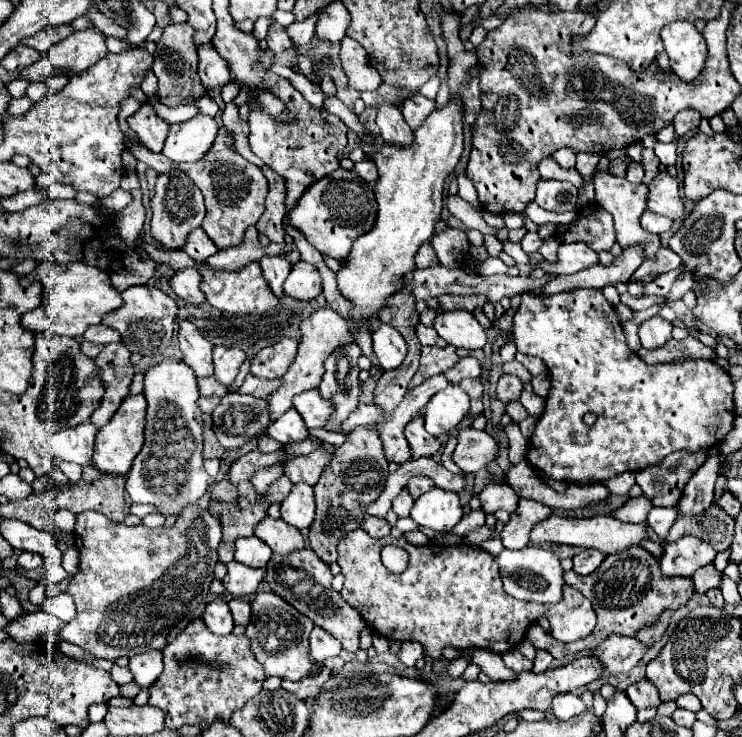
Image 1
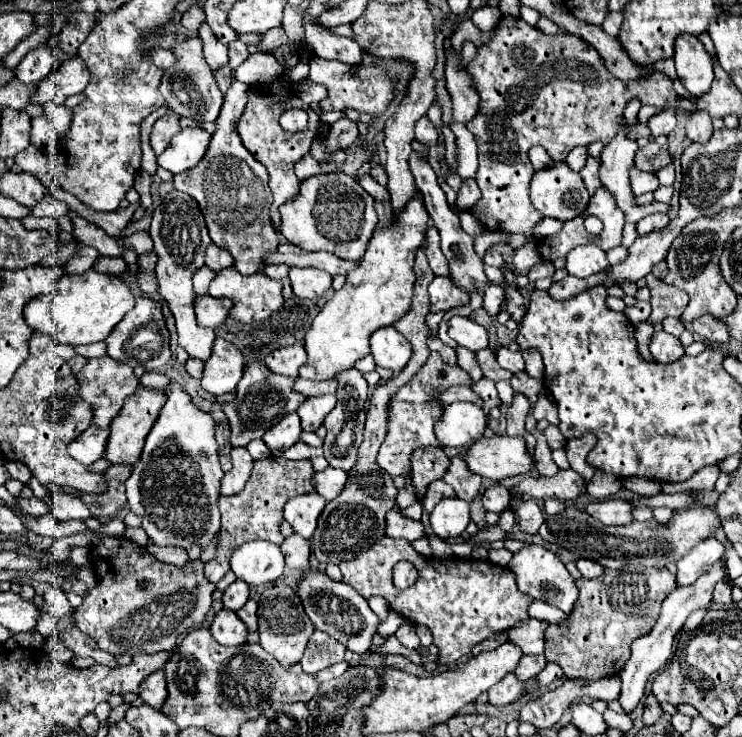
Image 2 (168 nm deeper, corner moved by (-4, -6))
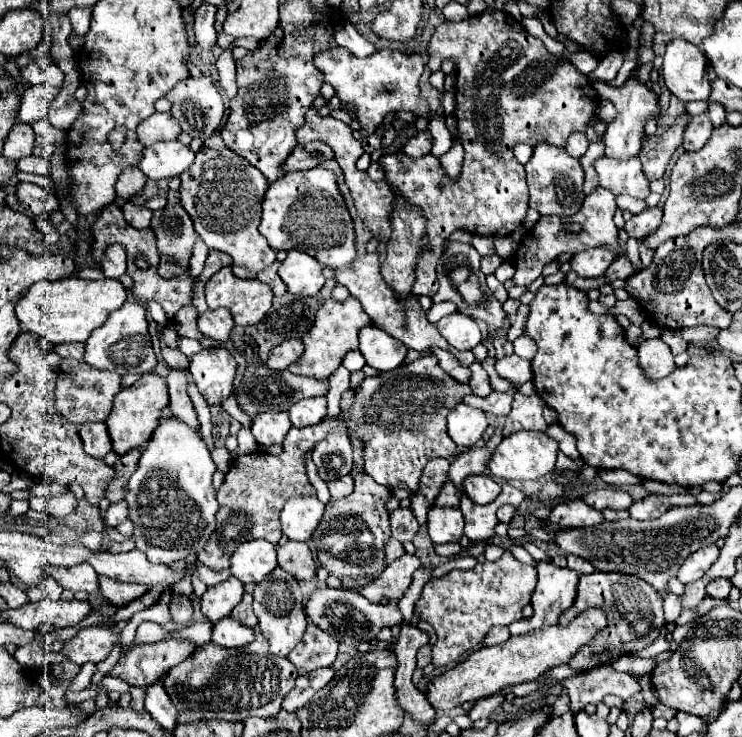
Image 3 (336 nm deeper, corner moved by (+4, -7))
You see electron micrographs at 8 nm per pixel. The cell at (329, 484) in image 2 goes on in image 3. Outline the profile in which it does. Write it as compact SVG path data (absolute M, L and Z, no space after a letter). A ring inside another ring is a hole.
M341 476L337 480L329 480L327 488L331 492L331 498L345 498L353 492L353 478L351 476Z

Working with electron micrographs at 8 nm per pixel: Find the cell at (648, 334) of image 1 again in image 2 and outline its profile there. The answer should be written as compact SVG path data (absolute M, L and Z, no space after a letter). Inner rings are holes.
M659 331L653 335L649 351L657 363L673 363L685 353L681 347L681 341L665 331Z

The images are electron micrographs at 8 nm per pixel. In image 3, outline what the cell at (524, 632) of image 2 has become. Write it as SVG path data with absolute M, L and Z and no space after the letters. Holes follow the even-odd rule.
M537 562L537 586L533 590L533 616L508 626L511 635L521 635L557 624L559 616L573 604L579 576L569 568L559 568L553 562Z

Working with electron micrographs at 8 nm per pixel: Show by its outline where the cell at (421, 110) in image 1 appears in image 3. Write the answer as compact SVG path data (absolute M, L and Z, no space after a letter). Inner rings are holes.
M425 130L425 132L417 132L415 136L411 136L411 138L407 140L403 152L409 154L409 156L413 156L413 158L419 158L419 156L423 156L423 154L429 154L431 144L433 144L433 140L427 130Z

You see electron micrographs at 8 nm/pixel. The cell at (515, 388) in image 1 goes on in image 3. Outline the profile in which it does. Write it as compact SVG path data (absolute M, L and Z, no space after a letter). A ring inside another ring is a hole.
M521 392L513 398L513 408L507 414L503 436L509 436L519 430L545 430L547 422L543 420L543 404L537 394L525 396Z

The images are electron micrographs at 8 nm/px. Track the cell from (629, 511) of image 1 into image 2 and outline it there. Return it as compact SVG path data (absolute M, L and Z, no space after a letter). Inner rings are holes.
M621 499L595 501L595 503L589 503L585 507L585 511L605 525L627 525L633 521L633 517L631 517L633 505L629 505L629 501L621 501Z

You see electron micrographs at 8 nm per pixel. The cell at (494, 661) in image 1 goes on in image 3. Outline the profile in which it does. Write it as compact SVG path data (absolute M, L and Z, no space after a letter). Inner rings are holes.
M493 694L489 698L481 698L475 702L475 706L469 710L469 718L471 720L481 720L481 718L489 718L491 712L505 702L505 696L503 694Z

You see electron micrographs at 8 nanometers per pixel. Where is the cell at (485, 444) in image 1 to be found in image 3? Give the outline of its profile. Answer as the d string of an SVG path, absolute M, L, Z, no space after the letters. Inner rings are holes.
M515 432L497 446L497 450L491 454L491 458L485 462L487 470L491 476L505 480L505 482L521 482L521 480L533 480L533 478L543 478L549 472L555 470L555 460L557 460L557 442L549 438L543 432Z

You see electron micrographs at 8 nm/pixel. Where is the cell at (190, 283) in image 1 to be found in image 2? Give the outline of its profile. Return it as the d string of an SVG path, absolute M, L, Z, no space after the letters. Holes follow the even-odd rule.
M211 295L197 297L195 313L197 313L199 325L209 327L209 329L217 329L227 319L231 305L233 305L233 301L229 301L229 299L215 299Z

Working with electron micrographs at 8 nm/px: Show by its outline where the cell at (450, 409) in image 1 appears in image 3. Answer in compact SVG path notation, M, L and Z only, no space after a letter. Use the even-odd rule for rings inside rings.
M463 402L457 404L449 414L447 414L447 432L449 438L459 446L459 448L469 448L473 446L485 432L487 428L487 416L471 406L465 406Z

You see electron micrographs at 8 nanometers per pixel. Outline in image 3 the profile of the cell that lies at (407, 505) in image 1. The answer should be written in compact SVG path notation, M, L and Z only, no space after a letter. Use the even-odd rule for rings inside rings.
M509 390L509 392L491 392L489 396L481 398L481 396L475 396L475 394L469 394L463 398L463 402L467 406L473 406L473 408L479 408L483 410L485 414L509 414L511 410L511 402L513 402L513 394L515 390Z

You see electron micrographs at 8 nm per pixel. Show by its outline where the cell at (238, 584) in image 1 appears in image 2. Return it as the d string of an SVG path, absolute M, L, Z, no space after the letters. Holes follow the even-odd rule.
M235 581L231 583L225 591L223 591L223 609L229 609L229 611L239 611L249 599L249 585L245 581Z

